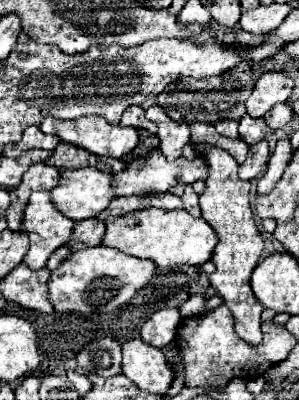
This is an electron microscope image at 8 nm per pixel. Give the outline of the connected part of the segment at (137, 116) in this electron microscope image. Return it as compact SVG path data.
M130 106L124 114L122 114L122 120L120 120L122 126L132 126L132 128L144 128L152 134L156 134L156 124L152 124L146 116L144 116L144 110L140 106Z

